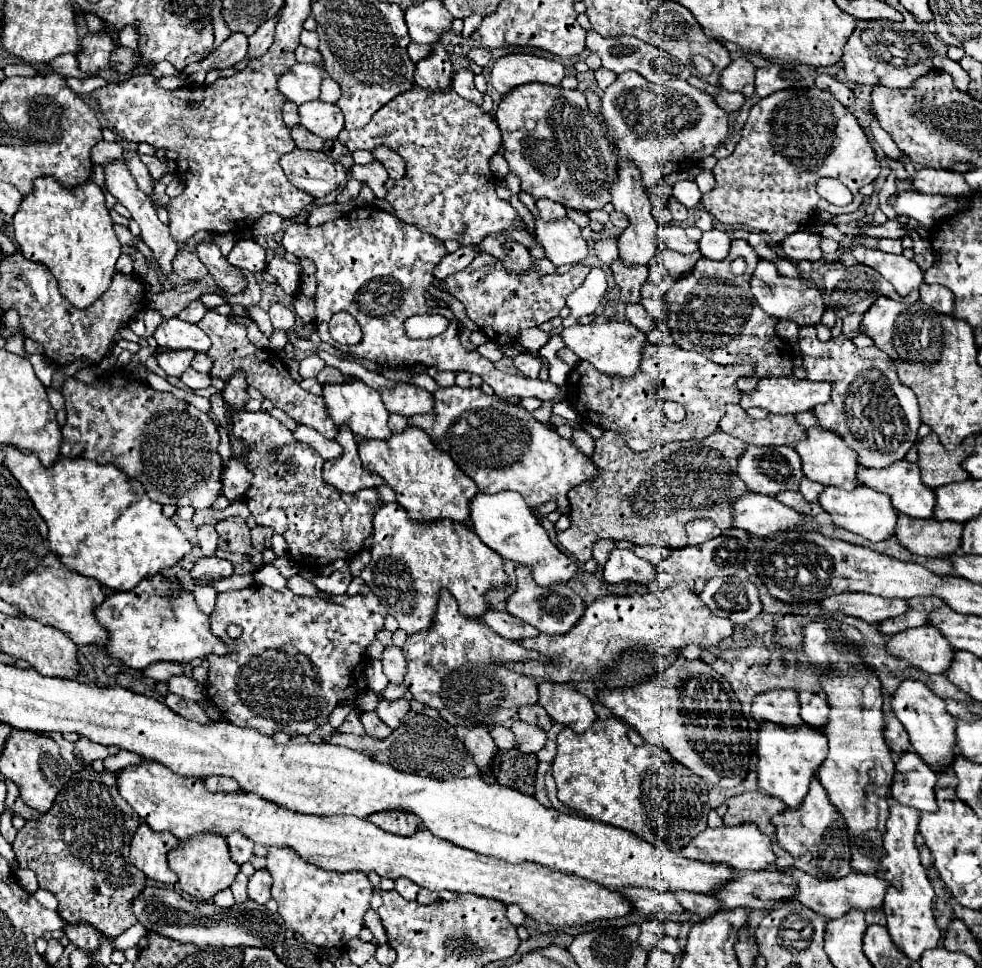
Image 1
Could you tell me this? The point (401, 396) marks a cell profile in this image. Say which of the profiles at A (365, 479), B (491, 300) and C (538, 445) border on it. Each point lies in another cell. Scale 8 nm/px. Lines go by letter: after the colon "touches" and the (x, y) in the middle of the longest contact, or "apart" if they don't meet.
A: apart
B: apart
C: touches (426, 413)

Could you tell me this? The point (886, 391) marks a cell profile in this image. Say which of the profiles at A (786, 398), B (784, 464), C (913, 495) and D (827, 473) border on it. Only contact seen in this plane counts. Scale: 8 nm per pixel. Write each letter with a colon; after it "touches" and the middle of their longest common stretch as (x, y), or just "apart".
A: touches (831, 391)
B: apart
C: touches (882, 467)
D: touches (844, 440)

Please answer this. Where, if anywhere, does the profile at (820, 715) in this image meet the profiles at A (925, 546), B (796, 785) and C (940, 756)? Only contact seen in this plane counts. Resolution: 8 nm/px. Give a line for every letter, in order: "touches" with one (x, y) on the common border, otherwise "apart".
A: apart
B: touches (812, 725)
C: apart

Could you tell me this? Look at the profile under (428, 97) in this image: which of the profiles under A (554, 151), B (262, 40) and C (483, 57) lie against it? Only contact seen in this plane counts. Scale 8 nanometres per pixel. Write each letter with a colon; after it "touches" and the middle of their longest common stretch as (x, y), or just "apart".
A: touches (498, 128)
B: apart
C: apart

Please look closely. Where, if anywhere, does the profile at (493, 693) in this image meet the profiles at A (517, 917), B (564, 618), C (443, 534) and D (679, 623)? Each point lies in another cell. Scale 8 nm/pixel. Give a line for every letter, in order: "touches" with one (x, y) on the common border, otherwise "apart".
A: apart
B: apart
C: touches (435, 610)
D: touches (526, 660)

